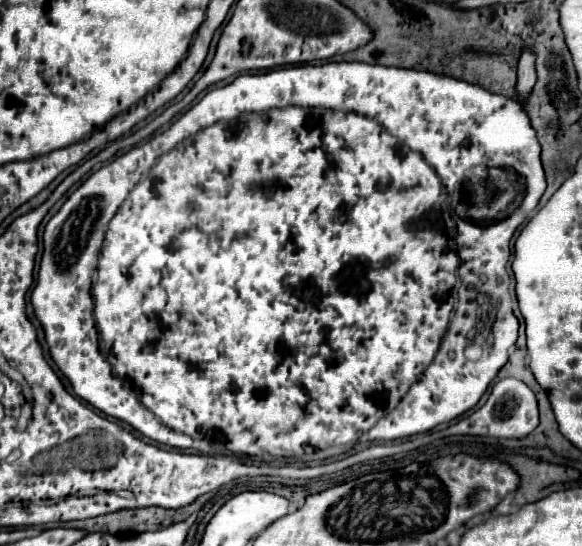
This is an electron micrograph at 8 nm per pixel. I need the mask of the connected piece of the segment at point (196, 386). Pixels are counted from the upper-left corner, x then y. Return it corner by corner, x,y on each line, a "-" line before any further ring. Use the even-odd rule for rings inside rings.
329,61
329,62
326,62
326,63
323,63
323,64
317,64
317,65
313,65
313,64
312,64
312,62
309,62
309,63
302,63
302,64
294,64
294,65
284,65
284,66
279,66
279,67
275,67
275,69
274,69
274,68
272,68
272,69
264,69
264,70
269,70
269,71
267,71
267,72
264,72
264,74
242,74
242,76
238,76
238,78
236,78
236,79
235,79
235,80
234,80
234,81
233,81
233,82
230,82
230,84
226,84
226,86
220,86
220,88
244,88
244,112
250,112
250,114
242,114
242,116
240,116
240,90
210,90
210,92
208,92
208,94
206,94
206,96
204,96
204,98
202,98
202,100
200,100
200,102
198,102
198,104
196,104
196,106
192,106
192,108
190,108
190,110
188,110
188,112
186,112
186,114
184,114
184,116
180,116
180,118
178,118
178,120
176,120
176,122
174,122
174,124
172,124
172,126
170,126
170,128
168,128
168,130
166,130
166,132
162,132
162,134
158,134
158,136
154,136
154,138
150,138
150,140
148,140
148,142
144,142
144,144
142,144
142,146
136,146
136,148
132,148
132,150
130,150
130,152
126,152
126,154
124,154
124,156
118,156
118,158
116,158
116,160
112,160
112,162
110,162
110,164
106,164
106,166
102,166
102,168
100,168
100,170
96,170
96,172
94,172
94,174
92,174
92,176
90,176
90,178
88,178
88,180
84,180
84,182
82,182
82,184
80,184
80,186
77,186
77,185
78,185
78,184
74,184
74,185
73,185
73,186
72,186
72,187
71,187
71,188
70,188
70,190
68,190
68,191
67,191
67,192
66,192
66,193
65,193
65,196
64,196
64,197
62,197
62,198
61,198
61,199
60,199
60,200
59,200
59,201
58,201
58,202
56,202
56,203
55,203
55,205
54,205
54,206
53,206
53,207
52,207
52,208
51,208
51,209
50,209
50,210
49,210
49,212
48,212
48,213
47,213
47,215
46,215
46,216
45,216
45,217
44,217
44,219
43,219
43,220
42,220
42,222
41,222
41,223
40,223
40,225
39,225
39,227
38,227
38,231
37,231
37,238
38,238
38,247
39,247
39,251
38,251
38,253
37,253
37,255
36,255
36,259
35,259
35,265
34,265
34,269
33,269
33,278
34,278
34,280
33,280
33,284
36,284
36,286
32,286
32,287
31,287
31,288
30,288
30,289
29,289
29,291
28,291
28,292
27,292
27,294
26,294
26,314
27,314
27,316
28,316
28,318
29,318
29,320
30,320
30,321
31,321
31,322
32,322
32,323
33,323
33,325
34,325
34,326
35,326
35,329
36,329
36,335
37,335
37,341
38,341
38,342
39,342
39,343
40,343
40,345
41,345
41,346
42,346
42,347
43,347
43,350
44,350
44,357
45,357
45,359
46,359
46,361
47,361
47,362
48,362
48,363
49,363
49,365
50,365
50,366
51,366
51,367
52,367
52,368
53,368
53,370
54,370
54,371
55,371
55,373
56,373
56,374
57,374
57,376
58,376
58,377
59,377
59,378
60,378
60,380
61,380
61,381
62,381
62,383
63,383
63,384
64,384
64,386
65,386
65,388
66,388
66,390
67,390
67,391
69,391
69,393
70,393
70,394
72,394
72,395
73,395
73,396
80,396
80,398
82,398
82,400
86,400
86,401
84,401
84,404
85,404
85,406
87,406
87,407
88,407
88,406
89,406
89,407
90,407
90,406
91,406
91,408
93,408
93,407
92,407
92,406
94,406
94,408
98,408
98,410
100,410
100,416
101,416
101,415
103,415
103,413
102,413
102,412
104,412
104,414
106,414
106,419
108,419
108,420
110,420
110,421
112,421
112,422
115,422
115,421
116,421
116,420
115,420
115,419
114,419
114,418
118,418
118,420
122,420
122,422
123,422
123,423
122,423
122,424
121,424
121,426
122,426
122,427
123,427
123,428
124,428
124,429
126,429
126,430
128,430
128,431
129,431
129,432
132,432
132,433
133,433
133,434
134,434
134,435
137,435
137,437
138,437
138,438
140,438
140,439
142,439
142,440
145,440
145,442
147,442
147,443
149,443
149,444
153,444
153,445
154,445
154,444
155,444
155,442
158,442
158,444
164,444
164,446
170,446
170,448
180,448
180,450
198,450
198,452
200,452
200,454
210,454
210,456
216,456
216,454
234,454
234,456
250,456
250,458
256,458
256,460
262,460
262,462
274,462
274,460
280,460
280,458
292,458
292,460
296,460
296,461
299,461
299,462
302,462
302,463
306,463
306,462
312,462
312,461
324,461
324,460
326,460
326,459
328,459
328,458
331,458
331,457
334,457
334,456
338,456
338,455
341,455
341,454
344,454
344,453
346,453
346,452
348,452
348,451
350,451
350,450
351,450
351,449
353,449
353,447
354,447
354,445
356,445
356,444
358,444
358,443
360,443
360,442
392,442
392,440
404,440
404,438
408,438
408,436
414,436
414,434
424,434
424,432
428,432
428,430
432,430
432,428
436,428
436,426
440,426
440,424
448,424
448,422
452,422
452,420
454,420
454,418
457,418
457,419
456,419
456,420
455,420
455,422
456,422
456,421
458,421
458,420
459,420
459,419
458,419
458,416
460,416
460,414
464,414
464,412
466,412
466,410
471,410
471,411
470,411
470,413
471,413
471,412
472,412
472,411
476,411
476,410
478,410
478,409
479,409
479,408
481,408
481,407
482,407
482,406
483,406
483,405
484,405
484,404
485,404
485,402
486,402
486,400
487,400
487,399
488,399
488,396
489,396
489,395
490,395
490,393
491,393
491,389
492,389
492,386
493,386
493,385
494,385
494,384
495,384
495,383
496,383
496,382
498,382
498,381
499,381
499,380
501,380
501,379
502,379
502,378
498,378
498,375
497,375
497,377
496,377
496,374
498,374
498,370
500,370
500,368
502,368
502,366
504,366
504,364
506,364
506,360
508,360
508,354
510,354
510,350
512,350
512,348
514,348
514,344
516,344
516,338
524,338
524,340
526,340
526,334
525,334
525,328
526,328
526,324
525,324
525,322
524,322
524,318
523,318
523,317
522,317
522,315
521,315
521,313
520,313
520,310
519,310
519,308
518,308
518,307
517,307
517,306
518,306
518,305
517,305
517,299
516,299
516,293
515,293
515,285
516,285
516,281
515,281
515,277
514,277
514,274
513,274
513,272
512,272
512,270
511,270
511,267
510,267
510,266
509,266
509,267
508,267
508,269
507,269
507,271
508,271
508,272
506,272
506,266
508,266
508,262
510,262
510,245
511,245
511,251
513,251
513,253
512,253
512,255
513,255
513,256
514,256
514,244
515,244
515,242
516,242
516,239
517,239
517,238
518,238
518,236
519,236
519,235
520,235
520,234
521,234
521,232
522,232
522,230
523,230
523,228
524,228
524,227
525,227
525,226
526,226
526,222
524,222
524,220
526,220
526,216
528,216
528,214
530,214
530,212
532,212
532,210
534,210
534,208
536,208
536,206
538,206
538,202
540,202
540,198
542,198
542,194
544,194
544,190
546,190
546,176
544,176
544,168
542,168
542,160
540,160
540,144
538,144
538,138
536,138
536,130
534,130
534,128
532,128
532,126
530,126
530,118
528,118
528,116
526,116
526,110
524,110
524,104
522,104
522,100
518,100
518,98
506,98
506,96
500,96
500,94
492,94
492,92
488,92
488,90
484,90
484,88
482,88
482,86
476,86
476,84
470,84
470,82
466,82
466,80
456,80
456,78
450,78
450,76
440,76
440,74
432,74
432,72
420,72
420,70
410,70
410,68
396,68
396,66
376,66
376,64
364,64
364,62
344,62
344,61
342,61
342,62
333,62
333,61
-
422,156
424,156
424,158
426,158
426,162
428,162
428,164
430,164
430,166
432,166
432,168
434,168
434,170
436,170
436,174
438,174
438,176
440,176
440,178
442,178
442,182
444,182
444,186
454,186
454,184
458,184
458,182
460,182
460,176
464,176
464,172
466,172
466,170
470,170
470,168
474,168
474,166
478,166
478,164
484,164
484,166
498,166
498,168
504,168
504,166
508,166
508,168
514,168
514,170
516,170
516,172
518,172
518,174
522,174
522,176
526,176
526,186
528,186
528,188
526,188
526,196
524,196
524,202
522,202
522,204
520,204
520,208
518,208
518,210
514,210
514,212
512,212
512,216
510,216
510,218
506,218
506,220
500,220
500,222
496,222
496,224
492,224
492,226
486,226
486,228
482,228
482,226
476,226
476,224
462,224
462,226
458,226
458,236
456,236
456,230
454,230
454,222
452,222
452,218
450,218
450,208
448,208
448,194
446,194
446,190
444,190
444,186
442,186
442,182
440,182
440,178
436,178
436,174
434,174
434,170
432,170
432,168
426,168
426,162
424,162
424,158
422,158
-
98,254
100,254
100,270
98,270
98,280
96,280
96,286
94,286
94,292
92,292
92,294
94,294
94,302
92,302
92,296
90,296
90,286
92,286
92,274
94,274
94,270
96,270
96,264
98,264
-
456,270
458,270
458,272
460,272
460,278
462,278
462,286
460,286
460,290
458,290
458,308
456,308
456,312
454,312
454,318
452,318
452,322
450,322
450,312
452,312
452,304
454,304
454,298
452,298
452,290
454,290
454,286
456,286
456,280
458,280
458,276
456,276
-
476,334
482,334
482,336
484,336
484,354
482,354
482,358
480,358
480,360
476,360
476,362
470,362
470,360
466,360
466,356
464,356
464,350
466,350
466,346
468,346
468,344
470,344
470,340
472,340
472,338
474,338
474,336
476,336

